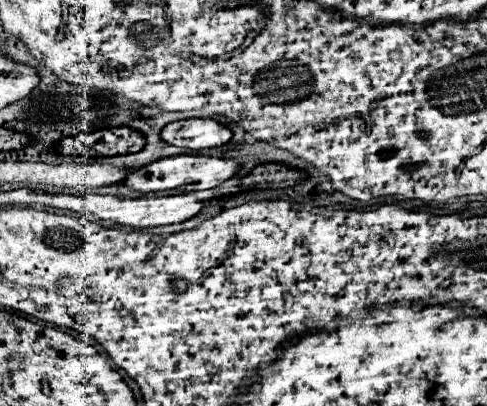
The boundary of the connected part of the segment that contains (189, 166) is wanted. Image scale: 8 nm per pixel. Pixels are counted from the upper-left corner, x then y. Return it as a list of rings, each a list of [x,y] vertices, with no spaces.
[[[179,154],[179,156],[171,156],[171,158],[163,158],[157,162],[151,162],[149,166],[137,168],[133,172],[127,174],[125,178],[125,186],[137,192],[167,192],[167,190],[187,190],[187,192],[195,192],[195,190],[207,190],[207,188],[215,188],[221,182],[225,182],[227,178],[235,176],[239,170],[239,164],[233,160],[221,160],[221,158],[211,158],[211,156],[191,156],[191,154]]]

